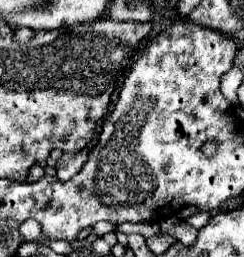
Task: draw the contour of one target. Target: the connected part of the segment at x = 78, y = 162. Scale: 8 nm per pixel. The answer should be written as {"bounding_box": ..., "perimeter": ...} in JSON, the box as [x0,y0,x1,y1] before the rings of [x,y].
{"bounding_box":[55,150,87,182],"perimeter":[[[81,150],[81,152],[75,152],[75,154],[63,154],[57,160],[57,166],[55,166],[57,178],[61,182],[69,180],[73,174],[77,174],[83,168],[85,162],[87,162],[87,150]]]}

